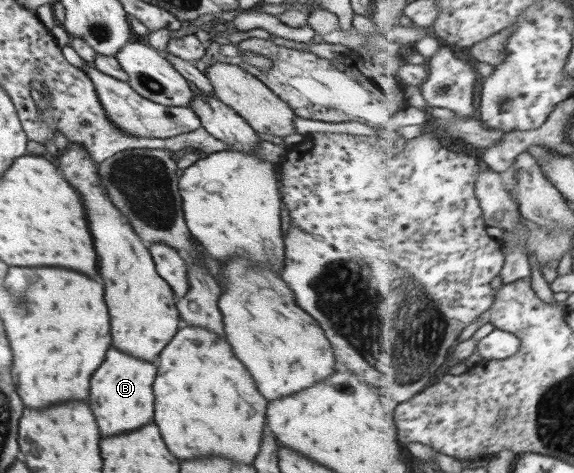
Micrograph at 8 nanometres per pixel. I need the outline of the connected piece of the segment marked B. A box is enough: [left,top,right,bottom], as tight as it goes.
[89,348,155,438]

